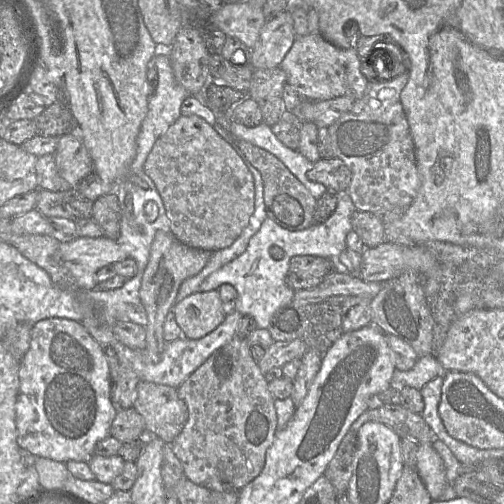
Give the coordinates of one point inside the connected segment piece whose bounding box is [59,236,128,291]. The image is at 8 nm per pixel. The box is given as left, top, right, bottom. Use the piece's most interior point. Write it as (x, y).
(84, 256)

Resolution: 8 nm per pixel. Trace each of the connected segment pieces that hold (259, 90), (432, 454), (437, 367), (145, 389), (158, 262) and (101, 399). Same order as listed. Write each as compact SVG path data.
M278 66L272 69L256 69L253 73L247 96L259 106L262 123L272 127L286 111L282 98L286 73Z
M421 443L417 449L416 471L426 486L432 500L437 500L444 491L446 469L444 461L432 443Z
M435 355L419 357L414 367L408 371L395 369L392 386L410 386L421 390L429 381L443 374L443 367Z
M140 381L133 407L145 421L146 438L157 437L168 445L171 445L182 431L188 418L187 405L179 398L177 388L167 385Z
M157 231L150 249L150 256L144 270L140 300L145 308L148 322L146 328L146 350L152 362L160 361L166 346L164 340L164 322L167 314L176 303L180 285L187 278L198 274L208 263L212 251L197 249L181 243L172 233Z
M40 320L33 324L30 348L19 368L19 381L15 406L18 446L37 457L58 462L89 462L96 444L110 436L118 412L112 400L104 347L79 321Z

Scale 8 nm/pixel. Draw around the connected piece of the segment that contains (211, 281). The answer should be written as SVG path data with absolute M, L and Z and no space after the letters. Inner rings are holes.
M340 192L338 194L337 206L332 215L326 221L314 223L306 229L289 231L267 217L263 221L260 229L250 238L246 250L240 256L205 278L197 292L218 290L222 284L232 285L237 291L235 310L242 316L252 317L256 322L257 328L267 329L273 314L293 299L295 291L286 282L290 261L293 257L298 255L312 255L328 258L336 261L337 269L335 271L342 270L337 263L338 257L346 249L346 237L352 230L351 218L356 210L348 192Z

